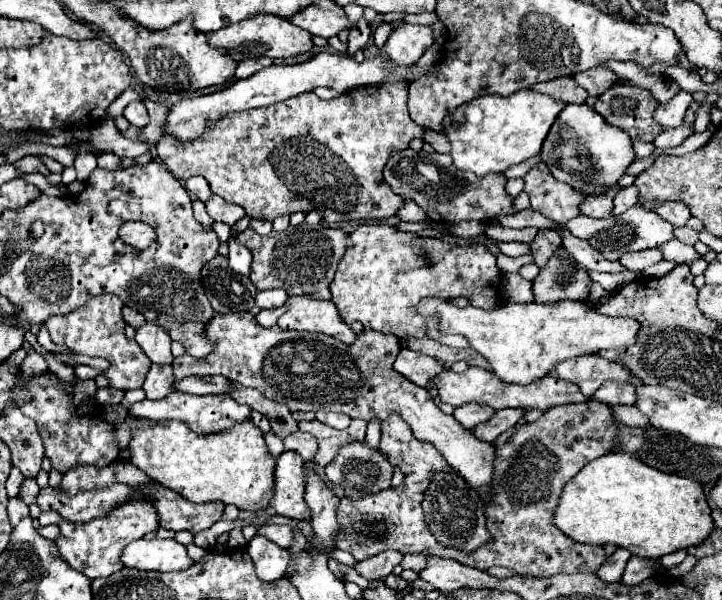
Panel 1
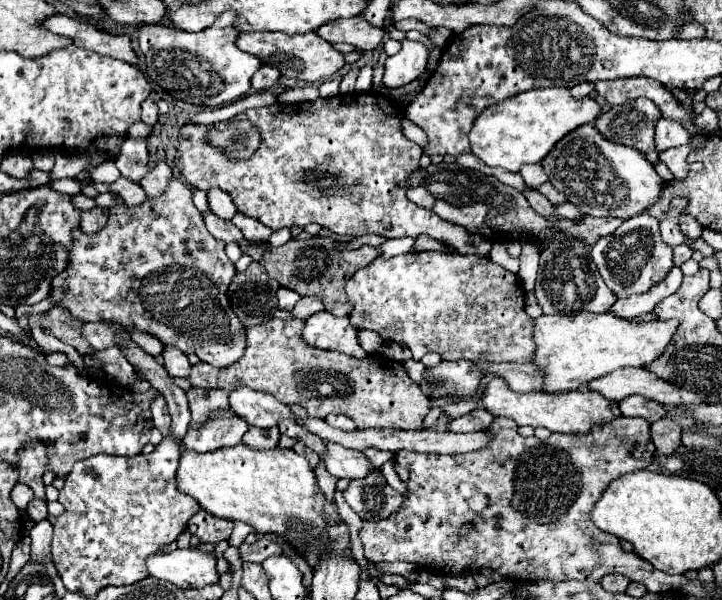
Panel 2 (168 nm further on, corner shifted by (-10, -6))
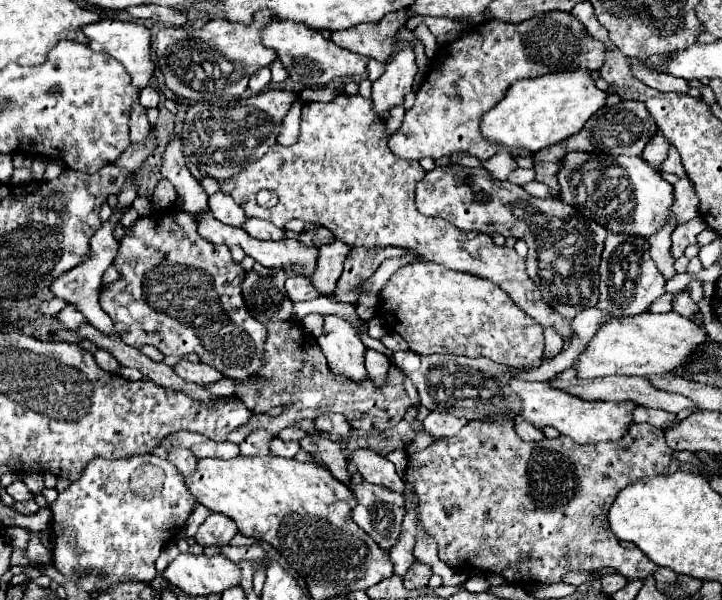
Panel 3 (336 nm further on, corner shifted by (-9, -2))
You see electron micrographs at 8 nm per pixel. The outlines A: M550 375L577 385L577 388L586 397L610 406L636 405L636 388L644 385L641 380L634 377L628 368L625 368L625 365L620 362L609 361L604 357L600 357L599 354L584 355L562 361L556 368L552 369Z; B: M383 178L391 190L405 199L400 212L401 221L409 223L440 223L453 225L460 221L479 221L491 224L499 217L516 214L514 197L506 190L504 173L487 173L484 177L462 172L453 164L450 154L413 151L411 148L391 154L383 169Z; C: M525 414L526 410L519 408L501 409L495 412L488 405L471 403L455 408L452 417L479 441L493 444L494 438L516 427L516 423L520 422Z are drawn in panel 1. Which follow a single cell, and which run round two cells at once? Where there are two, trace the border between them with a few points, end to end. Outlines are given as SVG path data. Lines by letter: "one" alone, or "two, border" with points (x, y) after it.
A: two, border (635, 388), (628, 382), (605, 380), (594, 391), (592, 398)
B: two, border (406, 200), (412, 200), (426, 214), (430, 221)
C: two, border (496, 412), (487, 420), (468, 429)

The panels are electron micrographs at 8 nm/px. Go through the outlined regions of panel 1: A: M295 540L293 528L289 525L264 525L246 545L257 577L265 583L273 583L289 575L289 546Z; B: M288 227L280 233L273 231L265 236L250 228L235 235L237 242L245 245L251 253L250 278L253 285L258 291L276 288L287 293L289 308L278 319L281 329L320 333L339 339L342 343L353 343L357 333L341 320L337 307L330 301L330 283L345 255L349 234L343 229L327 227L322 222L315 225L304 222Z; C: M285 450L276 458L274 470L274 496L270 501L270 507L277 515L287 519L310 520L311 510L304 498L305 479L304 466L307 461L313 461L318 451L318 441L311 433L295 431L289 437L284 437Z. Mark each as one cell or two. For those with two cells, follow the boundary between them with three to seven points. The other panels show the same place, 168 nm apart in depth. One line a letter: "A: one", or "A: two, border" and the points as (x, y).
A: two, border (257, 534), (265, 536), (286, 549)
B: two, border (288, 296), (304, 295), (329, 300)
C: two, border (285, 450), (289, 449), (296, 452), (305, 462)

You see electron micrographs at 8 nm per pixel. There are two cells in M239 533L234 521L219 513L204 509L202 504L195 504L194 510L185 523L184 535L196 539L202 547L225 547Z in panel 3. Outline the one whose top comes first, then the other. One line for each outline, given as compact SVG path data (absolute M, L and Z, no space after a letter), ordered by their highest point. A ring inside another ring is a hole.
M195 504L194 510L192 511L191 515L189 515L188 520L185 523L184 528L184 535L194 538L194 534L196 533L200 524L206 521L206 518L210 515L210 511L204 509L202 504Z
M210 513L206 521L200 524L194 539L202 547L225 547L239 533L234 521L219 513Z

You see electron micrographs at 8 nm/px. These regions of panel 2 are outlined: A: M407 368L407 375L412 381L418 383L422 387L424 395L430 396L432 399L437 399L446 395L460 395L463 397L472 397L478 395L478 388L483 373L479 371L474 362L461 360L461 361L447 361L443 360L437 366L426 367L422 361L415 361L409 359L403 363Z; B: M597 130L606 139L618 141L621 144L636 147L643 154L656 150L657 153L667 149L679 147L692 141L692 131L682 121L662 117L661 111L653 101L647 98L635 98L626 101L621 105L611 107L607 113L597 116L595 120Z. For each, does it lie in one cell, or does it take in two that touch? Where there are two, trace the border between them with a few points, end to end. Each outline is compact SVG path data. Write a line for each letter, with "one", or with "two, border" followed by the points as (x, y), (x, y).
A: one
B: two, border (662, 118), (654, 126), (655, 149)

